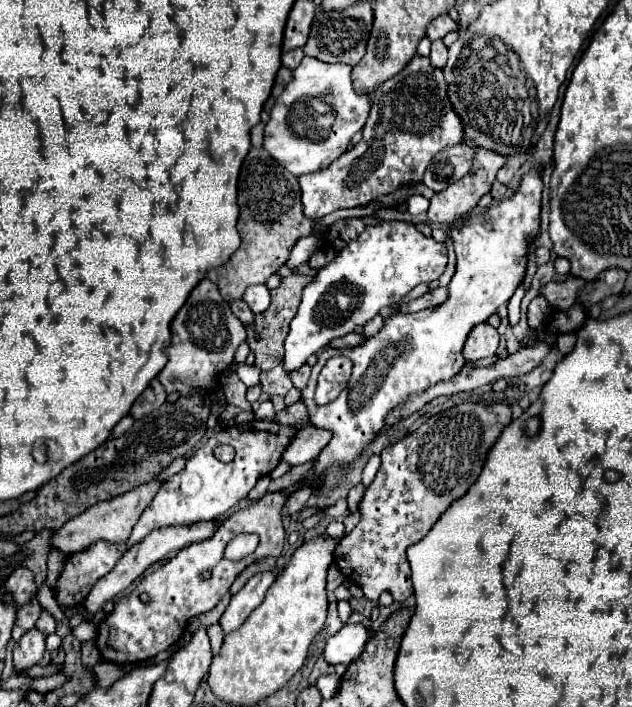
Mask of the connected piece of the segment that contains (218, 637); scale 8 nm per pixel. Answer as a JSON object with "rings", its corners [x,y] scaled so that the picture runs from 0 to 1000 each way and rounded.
{"rings":[[[340,881],[340,884],[334,884],[334,887],[331,887],[331,904],[334,904],[334,918],[337,918],[337,924],[340,924],[340,926],[343,926],[343,924],[347,924],[347,918],[350,918],[353,901],[356,901],[356,895],[350,893],[350,884],[347,884],[347,881]]]}

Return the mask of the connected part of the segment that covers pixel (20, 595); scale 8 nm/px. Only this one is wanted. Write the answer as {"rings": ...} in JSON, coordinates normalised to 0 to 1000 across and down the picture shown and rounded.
{"rings":[[[30,802],[8,825],[8,836],[21,839],[27,853],[43,853],[52,842],[55,842],[55,819],[52,819],[52,810],[43,805],[43,802]]]}

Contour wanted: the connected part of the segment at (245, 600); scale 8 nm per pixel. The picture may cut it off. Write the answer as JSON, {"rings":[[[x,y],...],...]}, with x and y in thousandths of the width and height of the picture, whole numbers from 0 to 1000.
{"rings":[[[413,808],[413,810],[403,810],[391,825],[388,830],[369,842],[362,859],[356,861],[353,873],[350,873],[350,884],[353,884],[353,893],[356,895],[366,895],[372,890],[381,887],[381,881],[394,873],[394,867],[410,859],[410,853],[419,847],[419,839],[422,833],[429,830],[429,825],[435,822],[435,813],[432,808]]]}

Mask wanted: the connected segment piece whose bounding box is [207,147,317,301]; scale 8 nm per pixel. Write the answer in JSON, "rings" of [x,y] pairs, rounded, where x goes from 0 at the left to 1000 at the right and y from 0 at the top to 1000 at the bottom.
{"rings":[[[397,208],[384,228],[375,267],[375,284],[381,293],[375,318],[381,332],[381,349],[366,361],[356,375],[328,383],[328,395],[334,395],[347,406],[356,426],[375,426],[384,420],[384,412],[394,403],[419,400],[445,375],[451,375],[464,347],[476,335],[489,335],[495,330],[495,321],[502,318],[498,310],[486,310],[479,304],[470,250],[451,242],[451,236],[445,236],[419,211]]]}

